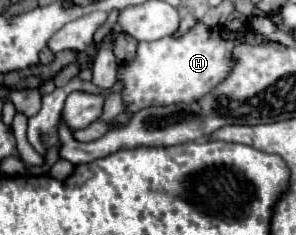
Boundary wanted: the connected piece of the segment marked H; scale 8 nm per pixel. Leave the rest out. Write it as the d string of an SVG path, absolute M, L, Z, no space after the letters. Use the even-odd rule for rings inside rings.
M202 24L194 26L186 36L174 38L166 36L156 42L140 42L136 60L128 66L118 68L118 76L124 80L124 102L128 112L138 112L138 108L158 106L158 104L176 104L186 100L196 100L204 96L230 72L230 48L238 42L262 44L266 42L262 36L246 32L226 32L226 30L210 30ZM178 52L178 54L174 54Z

